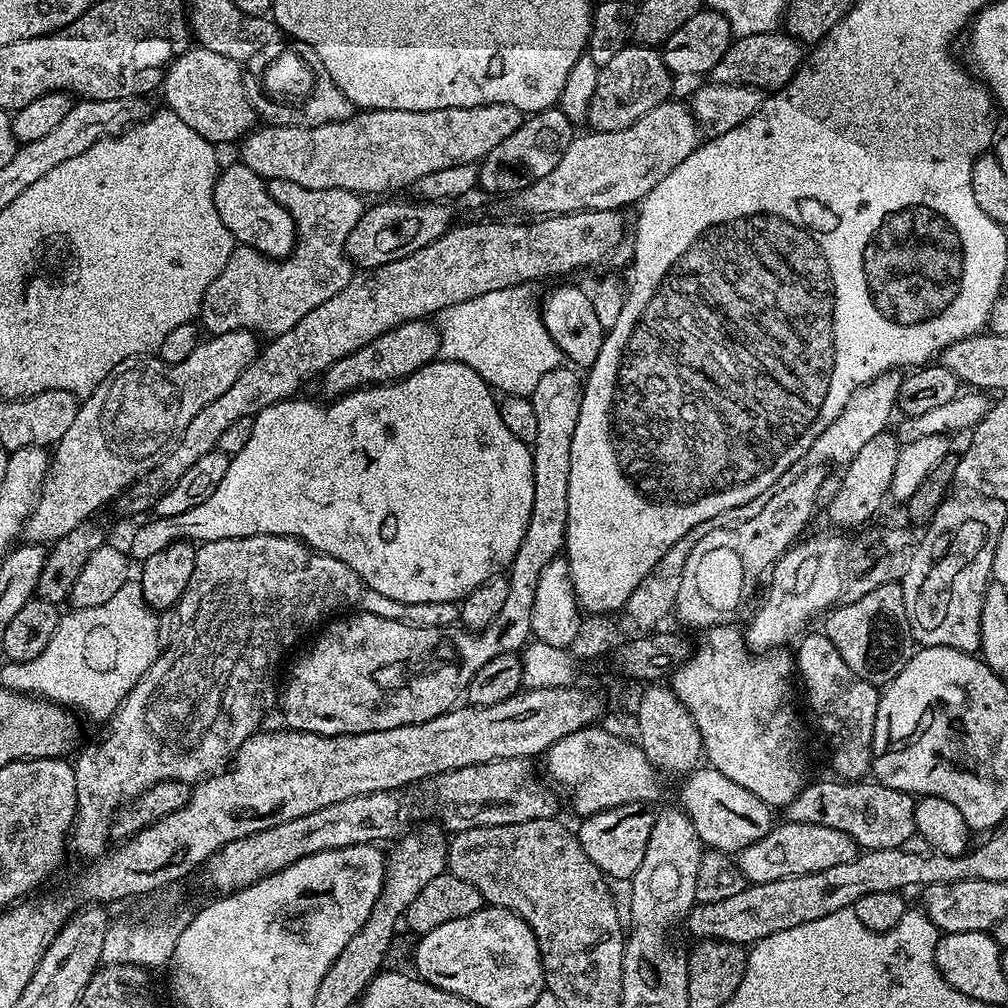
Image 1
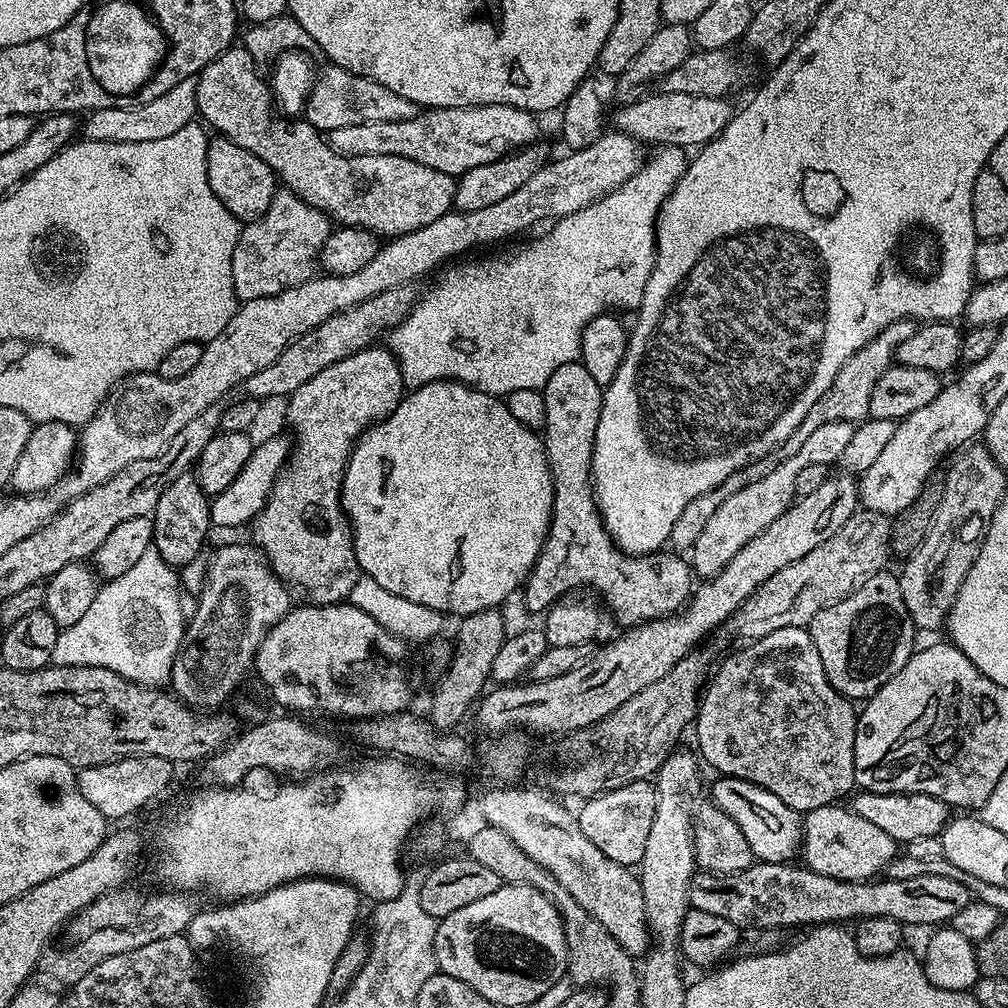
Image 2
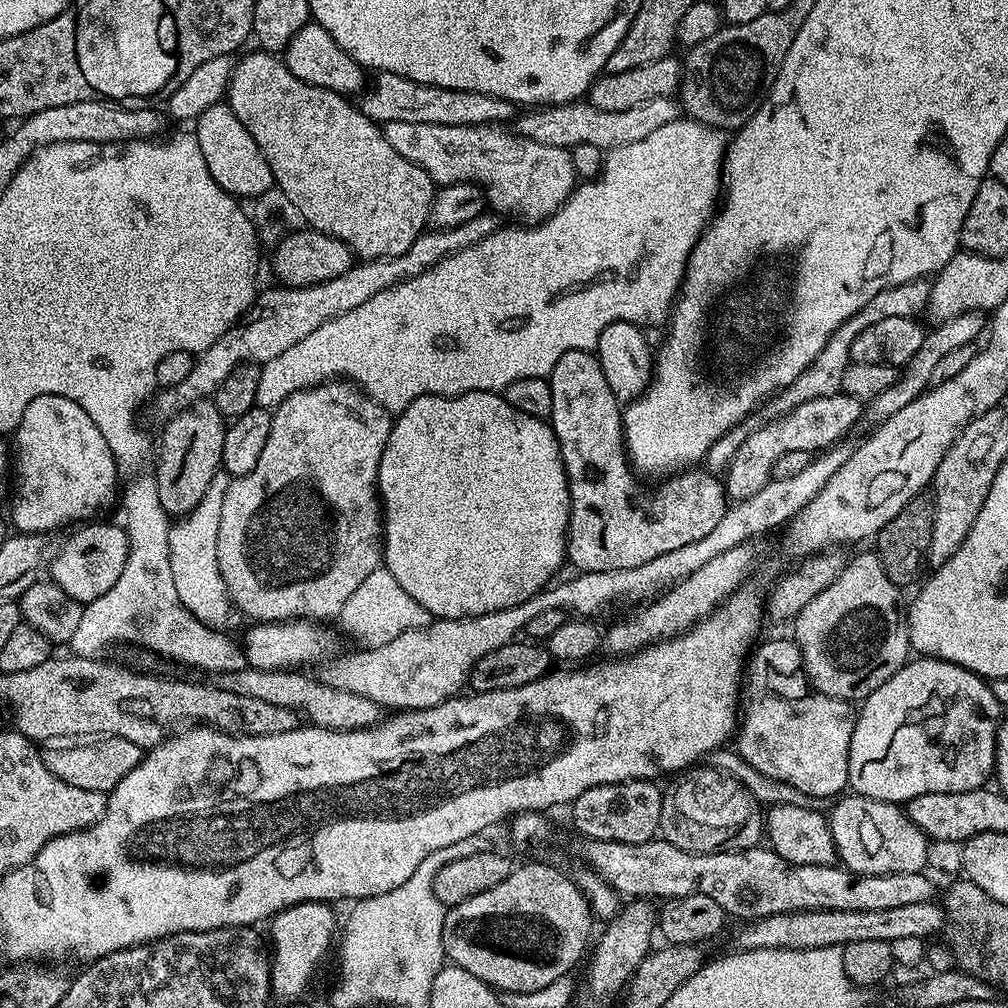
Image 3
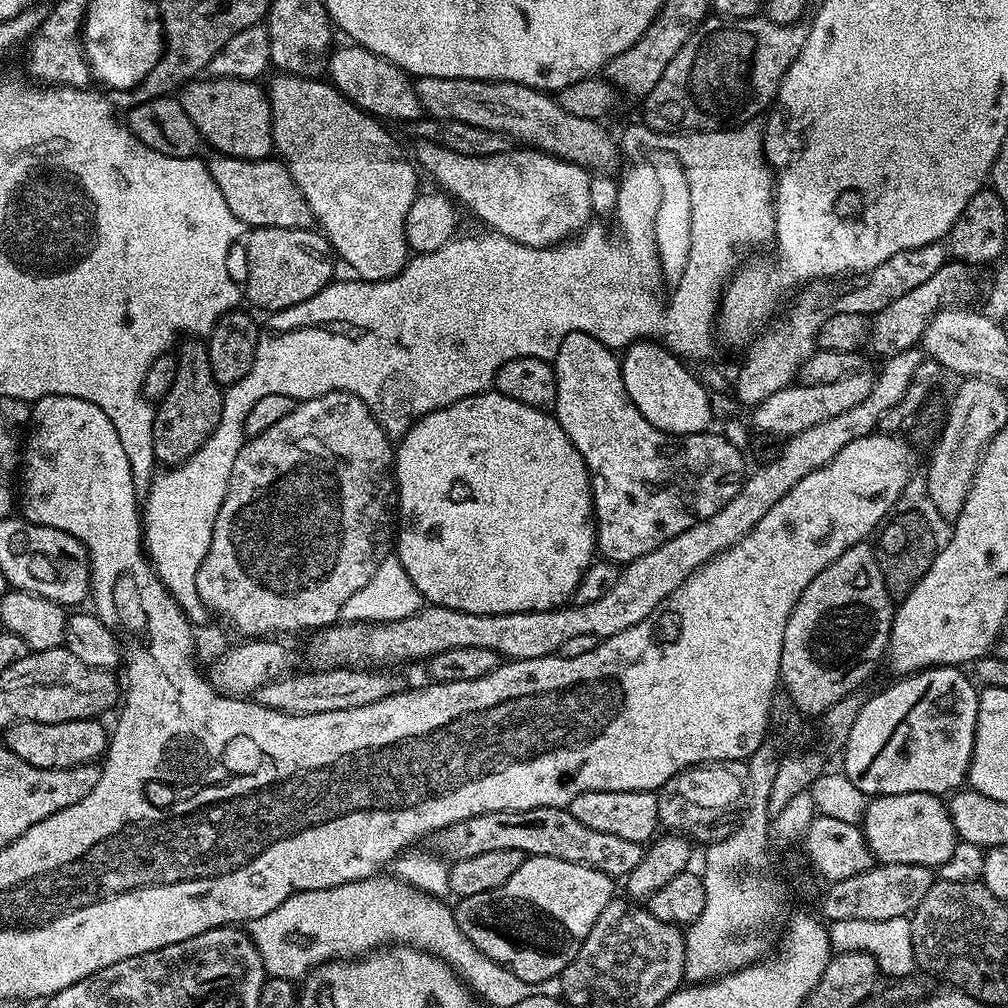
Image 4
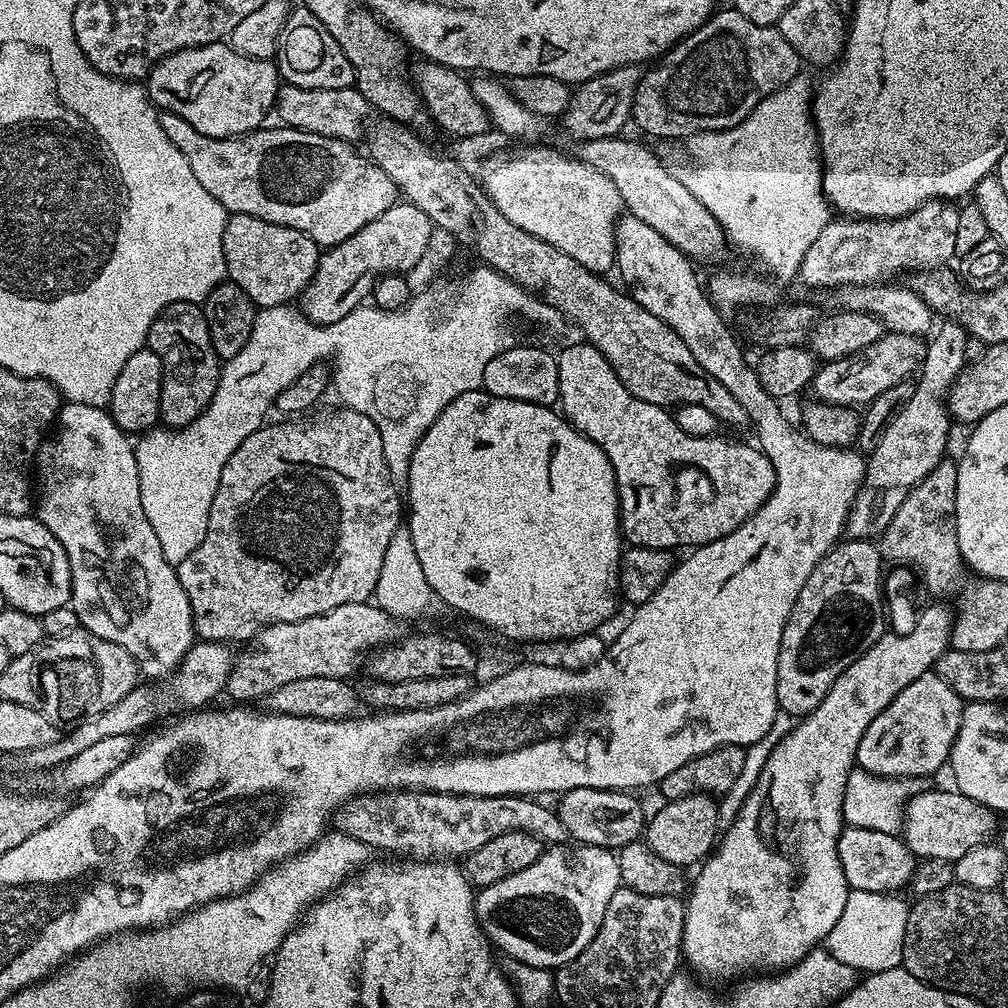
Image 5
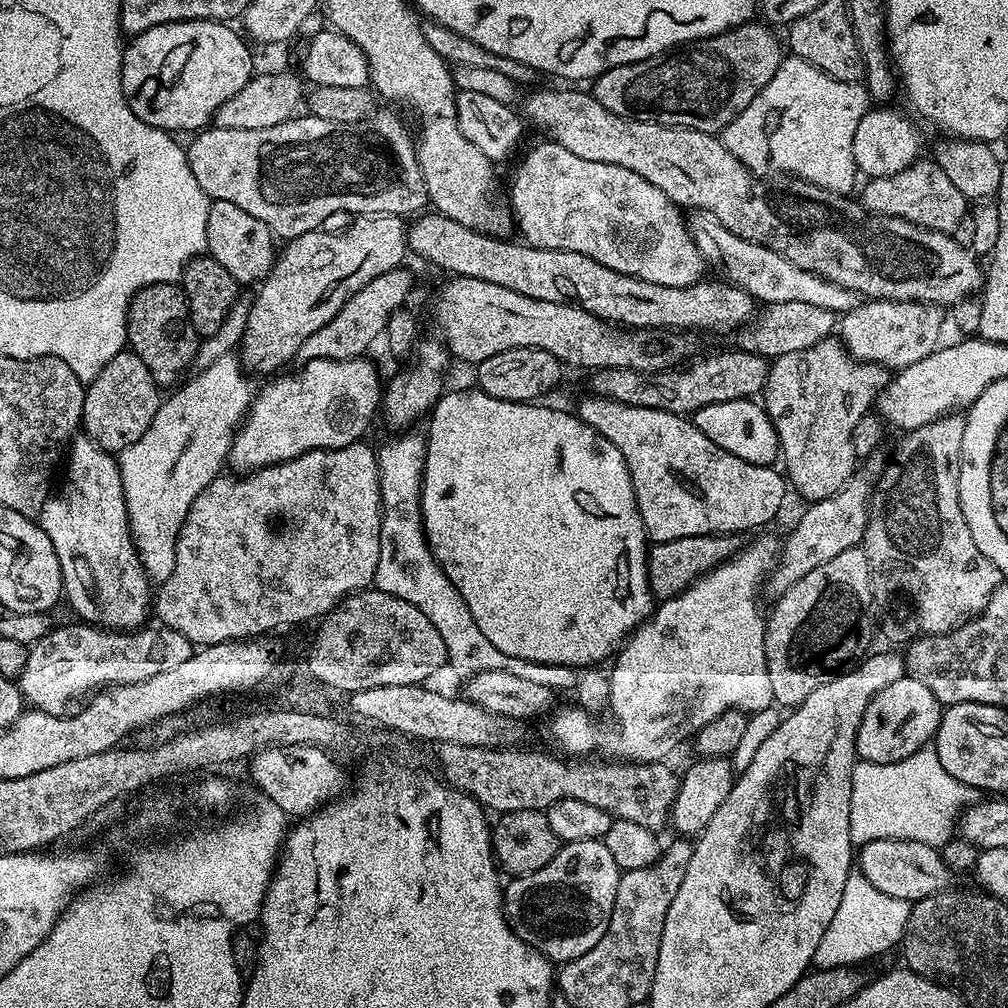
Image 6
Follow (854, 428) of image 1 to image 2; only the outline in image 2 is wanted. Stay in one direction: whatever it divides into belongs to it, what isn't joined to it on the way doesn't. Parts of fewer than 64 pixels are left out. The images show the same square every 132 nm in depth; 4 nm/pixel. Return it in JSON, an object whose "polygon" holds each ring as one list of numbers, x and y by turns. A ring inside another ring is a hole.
{"polygon":[[897,320,895,324,883,328,876,338,862,350,853,354,838,370,830,390,826,390,826,394,822,394,822,398,818,398,814,410,810,410,810,414,806,414,799,435,808,436,814,430,818,430,818,426,835,420,863,421,868,416,870,390,874,390,874,382,878,382,878,378,890,366,889,361,895,357,898,346,902,342,906,342,906,338,910,338,910,334,914,334,916,327,917,325,911,320]]}

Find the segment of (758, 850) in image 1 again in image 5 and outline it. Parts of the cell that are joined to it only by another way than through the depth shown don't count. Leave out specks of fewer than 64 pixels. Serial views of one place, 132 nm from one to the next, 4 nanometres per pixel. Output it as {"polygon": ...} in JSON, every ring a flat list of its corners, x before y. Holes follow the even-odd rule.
{"polygon":[[925,790,913,796,904,808,902,839,917,858,942,858,955,862,962,858,962,854,966,854,966,850,974,850,974,846,987,844,997,835,996,820,997,813,985,804,974,802,974,798,966,798,966,794,955,790]]}

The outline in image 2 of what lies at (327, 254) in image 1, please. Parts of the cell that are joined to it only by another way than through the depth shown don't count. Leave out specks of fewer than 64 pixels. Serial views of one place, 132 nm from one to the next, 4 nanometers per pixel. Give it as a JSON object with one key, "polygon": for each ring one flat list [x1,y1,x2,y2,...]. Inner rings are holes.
{"polygon":[[277,187,266,214,247,221,240,229,238,246,234,246,232,277,237,301,270,298,311,280,318,272,322,246,333,230,328,213,302,202,289,188]]}

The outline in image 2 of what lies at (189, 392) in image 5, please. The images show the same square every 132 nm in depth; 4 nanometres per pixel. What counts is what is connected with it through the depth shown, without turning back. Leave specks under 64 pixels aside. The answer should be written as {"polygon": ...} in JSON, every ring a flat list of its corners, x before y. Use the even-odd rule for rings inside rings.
{"polygon":[[191,471,182,473,158,498,156,511,152,513,152,543,170,567,182,570,201,555,200,550,208,540,208,528,213,527,210,498,198,486]]}

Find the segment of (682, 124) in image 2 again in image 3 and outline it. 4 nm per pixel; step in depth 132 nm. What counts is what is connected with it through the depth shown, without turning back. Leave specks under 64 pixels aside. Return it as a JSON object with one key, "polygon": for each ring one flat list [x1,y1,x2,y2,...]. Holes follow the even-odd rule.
{"polygon":[[663,96,650,98,650,102,642,102,642,106,630,106,630,110,598,110,587,102,573,102,525,112,528,112,525,116,520,114,515,117,514,131,517,136,530,142,542,142,542,146,558,146,569,150,579,144,611,150,618,146,630,146,630,142,647,138,653,130,666,126,666,122,674,122,678,118,678,104,675,99]]}

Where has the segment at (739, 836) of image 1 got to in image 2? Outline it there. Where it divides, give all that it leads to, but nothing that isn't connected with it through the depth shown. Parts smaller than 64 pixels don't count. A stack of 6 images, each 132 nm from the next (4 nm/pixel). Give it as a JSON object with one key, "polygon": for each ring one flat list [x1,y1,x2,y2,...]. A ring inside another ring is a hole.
{"polygon":[[720,776,712,784,710,800,726,818,738,824,738,830,742,830,742,838,746,838,746,846,757,861,782,864,791,861,795,852,797,855,802,844,802,816,786,806,786,802,778,798,778,794,770,794,770,790,742,778]]}

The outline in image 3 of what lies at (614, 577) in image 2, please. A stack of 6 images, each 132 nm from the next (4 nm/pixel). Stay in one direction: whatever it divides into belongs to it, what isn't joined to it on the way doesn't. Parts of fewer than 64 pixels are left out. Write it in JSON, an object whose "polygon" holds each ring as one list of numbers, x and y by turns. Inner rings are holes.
{"polygon":[[570,350,566,354,562,354,562,358,558,358,558,362,554,366,552,375,547,377,547,381,554,394,554,410,550,417,550,423,554,434,558,438,558,446,560,447,562,462,564,463,564,473,568,476,568,489,570,490,570,498,572,499,572,513,568,519,568,538,566,541,566,560,569,565,573,564,576,570,580,572,608,572,611,568,637,568,654,558,658,558,662,554,670,554,674,550,678,550,678,546,690,546,690,542,694,542,698,535,696,520,715,522,724,517,725,512,730,507,725,485,722,483,719,475,713,474,703,467,700,469,700,466,692,466,683,472,669,475,661,483,665,484,661,486,660,492,643,492,640,489,640,484,636,481,638,479,637,473,628,459,628,449,624,446,622,405,620,401,614,398,614,390,610,390,610,382,606,382,606,374,602,374,602,366,595,351,583,352,582,350]]}

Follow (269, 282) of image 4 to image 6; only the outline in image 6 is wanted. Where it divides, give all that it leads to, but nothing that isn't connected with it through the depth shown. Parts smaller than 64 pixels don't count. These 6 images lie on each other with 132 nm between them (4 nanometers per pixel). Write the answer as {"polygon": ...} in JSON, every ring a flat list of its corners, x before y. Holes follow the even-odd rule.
{"polygon":[[214,200,209,203,206,214,206,252,236,279,237,285,255,285,272,271,278,255,278,244,271,230,258,222,254,214,246,214,246,210,234,206,234,202]]}

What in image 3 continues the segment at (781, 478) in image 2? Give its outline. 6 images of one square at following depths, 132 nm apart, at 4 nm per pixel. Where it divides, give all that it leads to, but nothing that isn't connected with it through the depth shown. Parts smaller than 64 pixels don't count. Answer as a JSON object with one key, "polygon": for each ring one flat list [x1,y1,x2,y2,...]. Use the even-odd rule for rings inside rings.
{"polygon":[[838,391,829,396,802,402,797,408,785,411,781,420,772,420,761,428,753,427,747,438,738,446,732,463,726,469,726,495,729,501,737,502,758,494,766,486,772,474,772,467,782,454,792,450,806,450,811,454,827,450,843,441,844,436,866,412,865,405,857,396,847,396]]}

